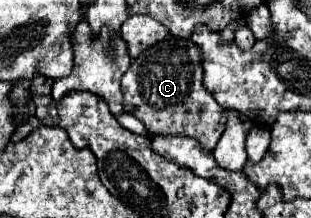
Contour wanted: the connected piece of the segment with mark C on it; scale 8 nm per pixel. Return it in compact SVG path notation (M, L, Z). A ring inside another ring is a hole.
M167 37L143 51L131 61L131 67L121 79L121 89L125 95L125 111L143 121L151 133L191 137L207 151L215 147L223 133L223 107L203 87L201 49L191 39Z

